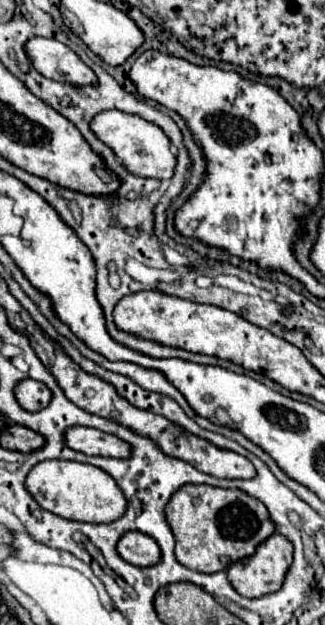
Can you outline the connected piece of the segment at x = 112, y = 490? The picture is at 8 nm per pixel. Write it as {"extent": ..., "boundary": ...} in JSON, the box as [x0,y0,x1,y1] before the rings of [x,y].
{"extent":[25,460,127,522],"boundary":[[[69,460],[39,462],[29,470],[25,488],[43,510],[75,522],[113,522],[127,510],[127,500],[115,480],[107,472],[91,464]]]}

